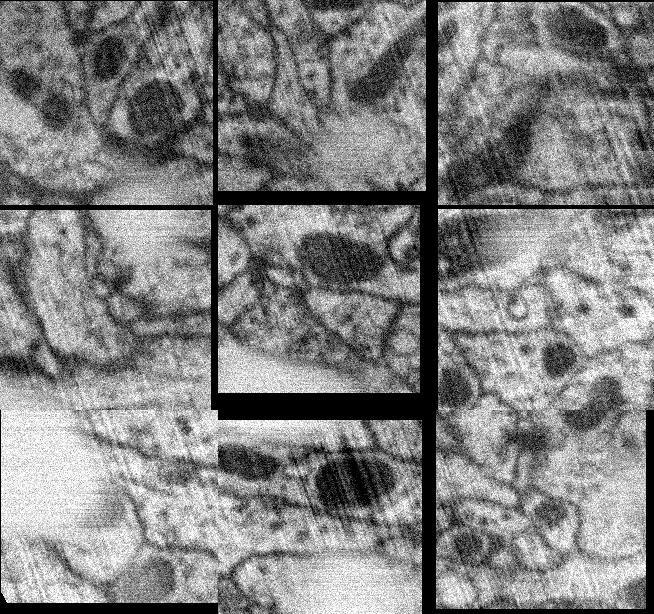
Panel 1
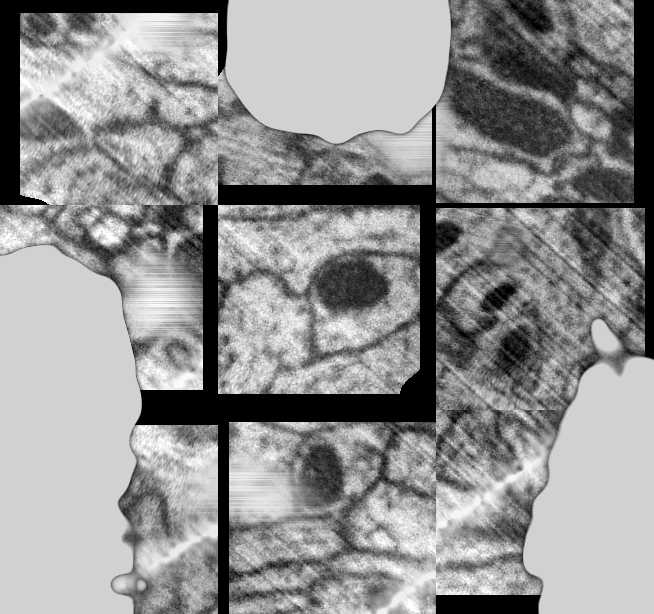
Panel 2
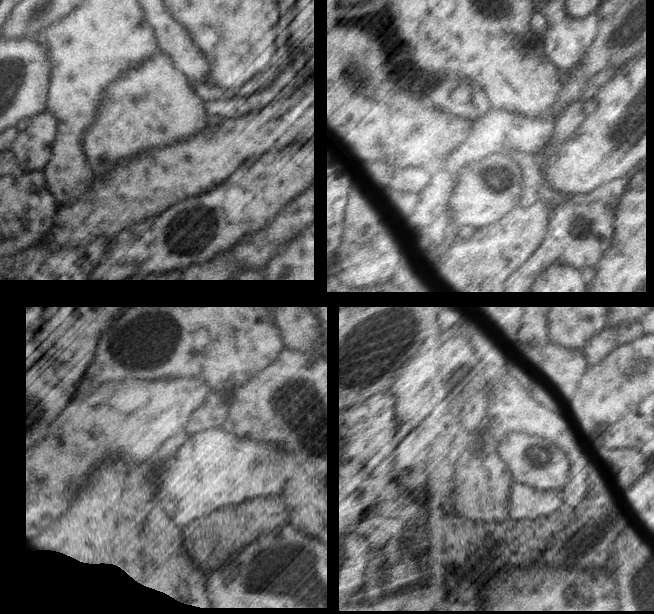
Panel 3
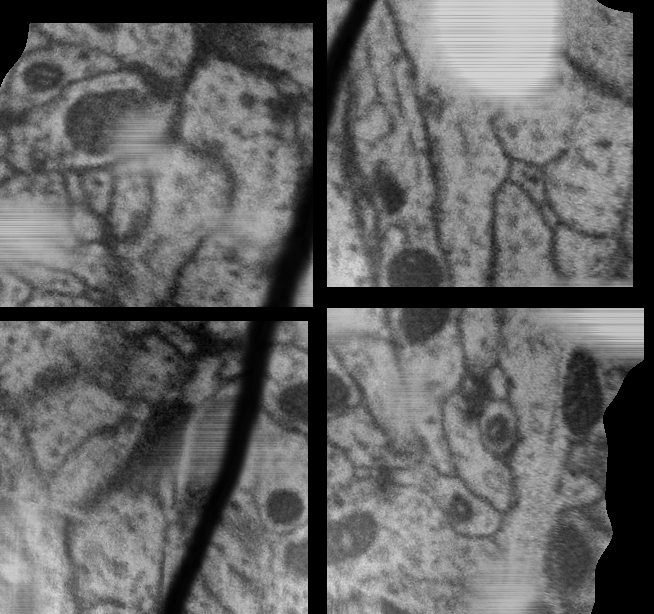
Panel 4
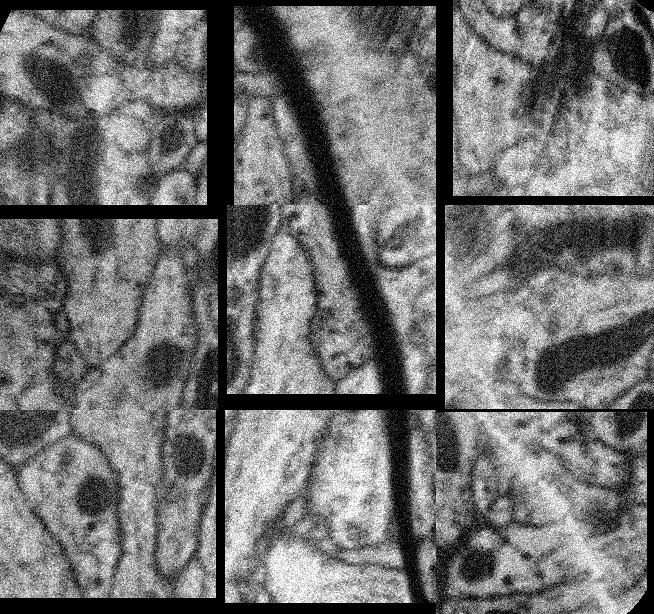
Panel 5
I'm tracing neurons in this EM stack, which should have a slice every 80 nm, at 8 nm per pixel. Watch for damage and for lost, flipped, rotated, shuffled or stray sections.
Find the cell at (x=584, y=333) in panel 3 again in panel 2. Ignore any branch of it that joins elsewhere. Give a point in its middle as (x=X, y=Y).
(x=326, y=482)

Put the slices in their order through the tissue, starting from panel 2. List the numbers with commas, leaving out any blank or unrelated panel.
2, 4, 1, 5, 3

